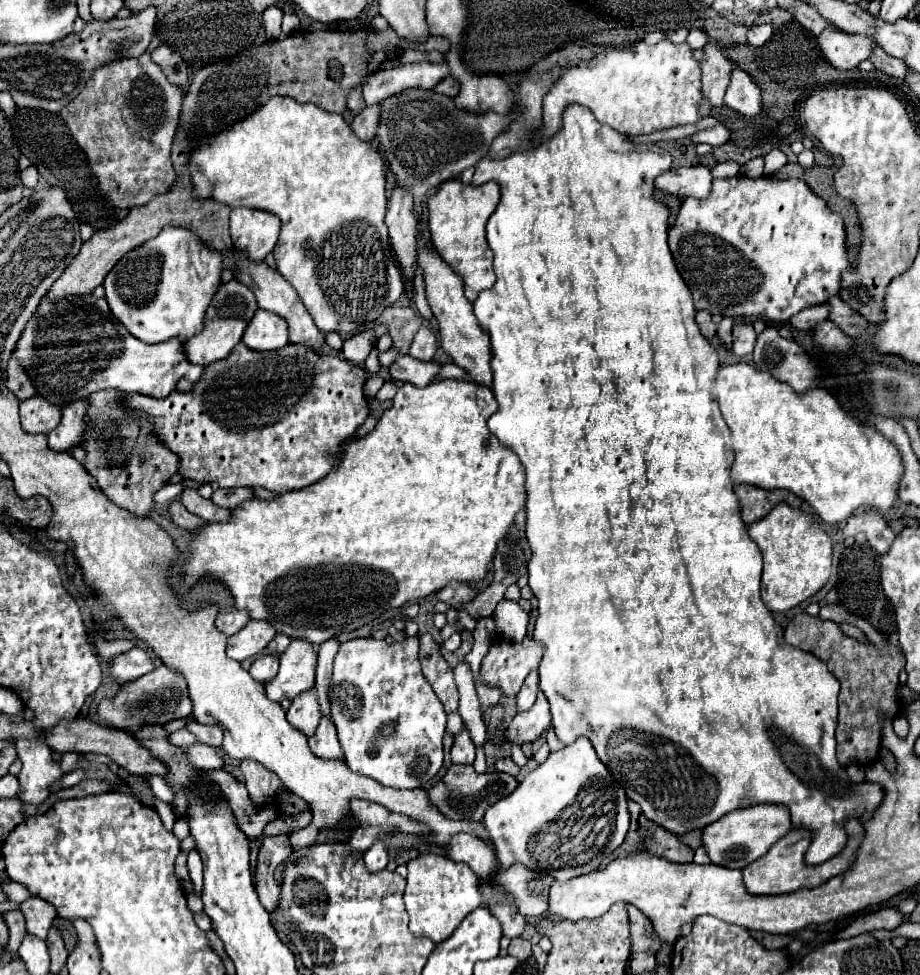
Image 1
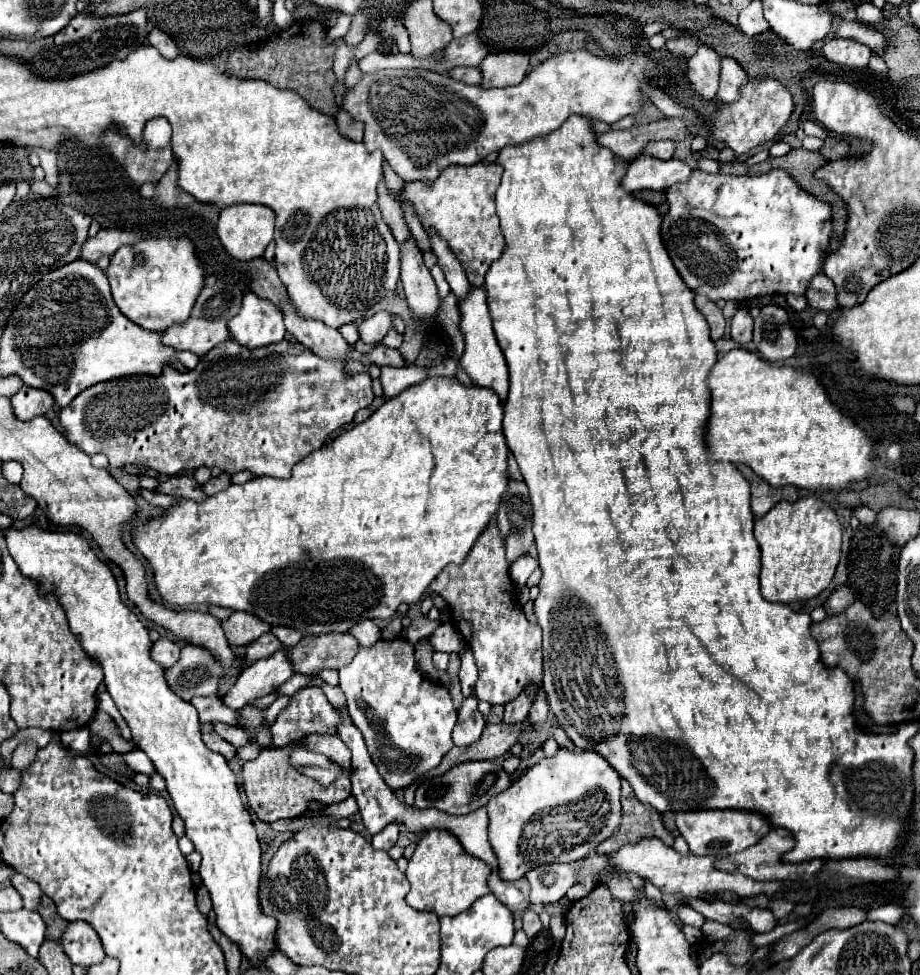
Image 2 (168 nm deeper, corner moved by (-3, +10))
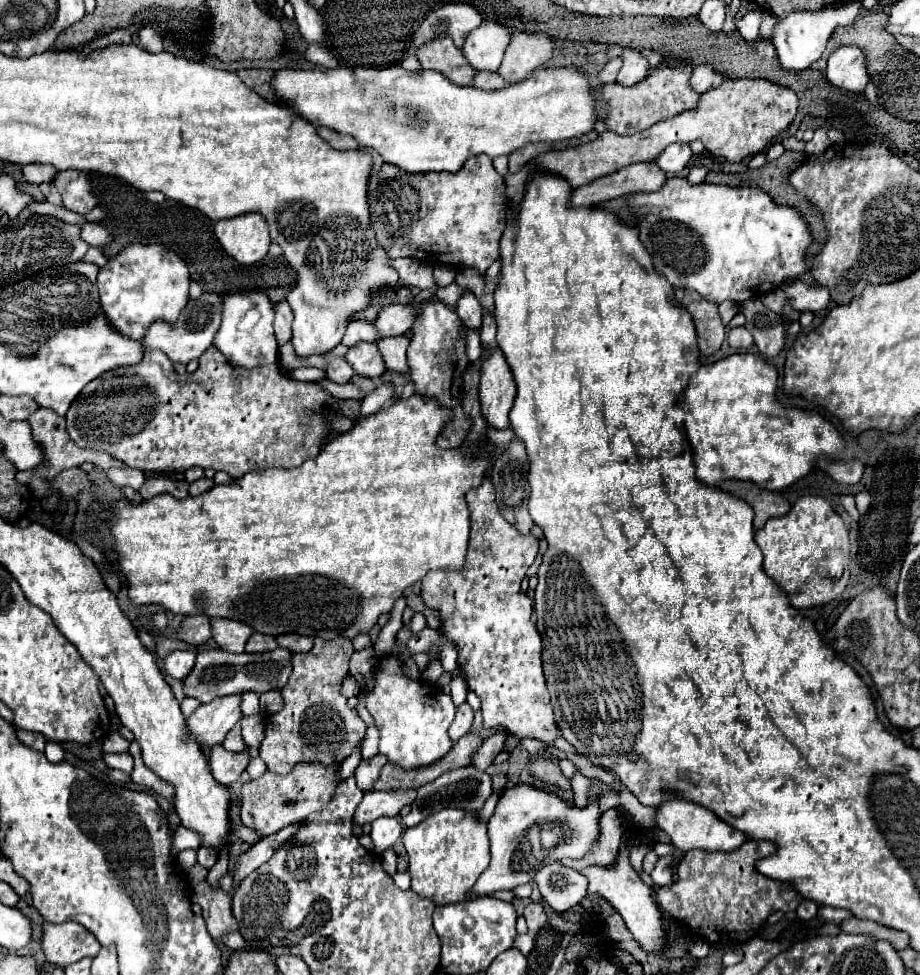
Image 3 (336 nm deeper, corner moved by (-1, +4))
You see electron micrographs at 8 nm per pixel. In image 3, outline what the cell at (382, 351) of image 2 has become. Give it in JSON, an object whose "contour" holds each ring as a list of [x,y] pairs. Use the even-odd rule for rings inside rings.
{"contour":[[[357,342],[355,346],[349,348],[345,358],[353,366],[355,374],[359,374],[359,376],[379,378],[387,370],[385,362],[383,362],[383,356],[381,356],[375,342]]]}

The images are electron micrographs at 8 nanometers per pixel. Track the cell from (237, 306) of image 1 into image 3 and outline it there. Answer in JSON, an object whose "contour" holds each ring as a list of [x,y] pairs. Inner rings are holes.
{"contour":[[[209,292],[201,294],[195,300],[189,300],[185,310],[181,312],[181,318],[175,324],[155,322],[149,328],[149,334],[145,334],[143,338],[145,348],[161,350],[169,356],[171,362],[181,362],[181,364],[187,364],[199,358],[213,344],[213,336],[221,326],[221,306],[223,306],[223,298],[219,294],[209,294]]]}

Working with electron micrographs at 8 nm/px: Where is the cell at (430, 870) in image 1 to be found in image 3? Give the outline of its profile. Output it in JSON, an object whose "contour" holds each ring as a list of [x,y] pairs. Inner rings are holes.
{"contour":[[[441,810],[433,818],[425,818],[403,834],[409,854],[411,890],[433,900],[435,906],[471,900],[471,888],[489,866],[489,842],[485,824],[477,822],[477,814],[461,814],[461,810]]]}

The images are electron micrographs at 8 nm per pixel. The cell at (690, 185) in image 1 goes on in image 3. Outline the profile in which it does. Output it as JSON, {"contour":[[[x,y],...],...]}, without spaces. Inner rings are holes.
{"contour":[[[637,162],[573,190],[571,206],[595,206],[625,194],[655,192],[665,186],[665,180],[667,174],[655,162]]]}

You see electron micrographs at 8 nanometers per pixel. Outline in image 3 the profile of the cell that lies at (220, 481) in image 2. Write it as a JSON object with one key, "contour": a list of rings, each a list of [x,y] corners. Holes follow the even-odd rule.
{"contour":[[[201,478],[201,480],[197,480],[197,482],[193,482],[193,484],[191,484],[189,494],[191,494],[191,496],[199,496],[199,494],[209,492],[213,486],[215,486],[215,482],[213,482],[213,480],[209,480],[209,478]]]}

